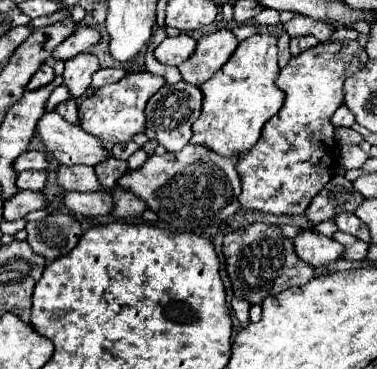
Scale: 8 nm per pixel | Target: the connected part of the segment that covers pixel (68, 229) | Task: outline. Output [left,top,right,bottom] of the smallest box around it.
[28,215,82,263]

